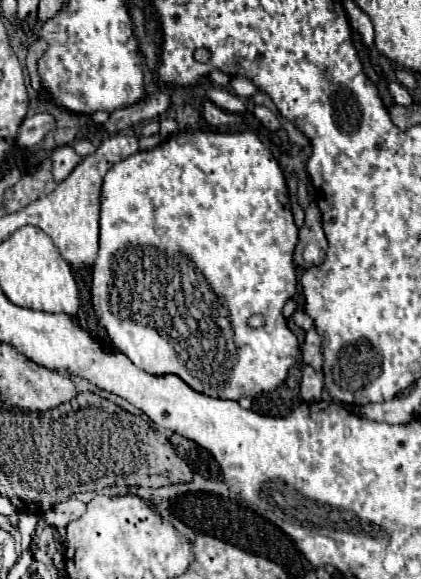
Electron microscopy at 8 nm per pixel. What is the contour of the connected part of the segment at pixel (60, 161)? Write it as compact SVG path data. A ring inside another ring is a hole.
M64 145L64 147L56 147L56 149L52 151L50 161L52 161L54 181L60 183L60 181L66 179L66 175L70 175L70 171L78 165L80 155L76 155L70 145Z

